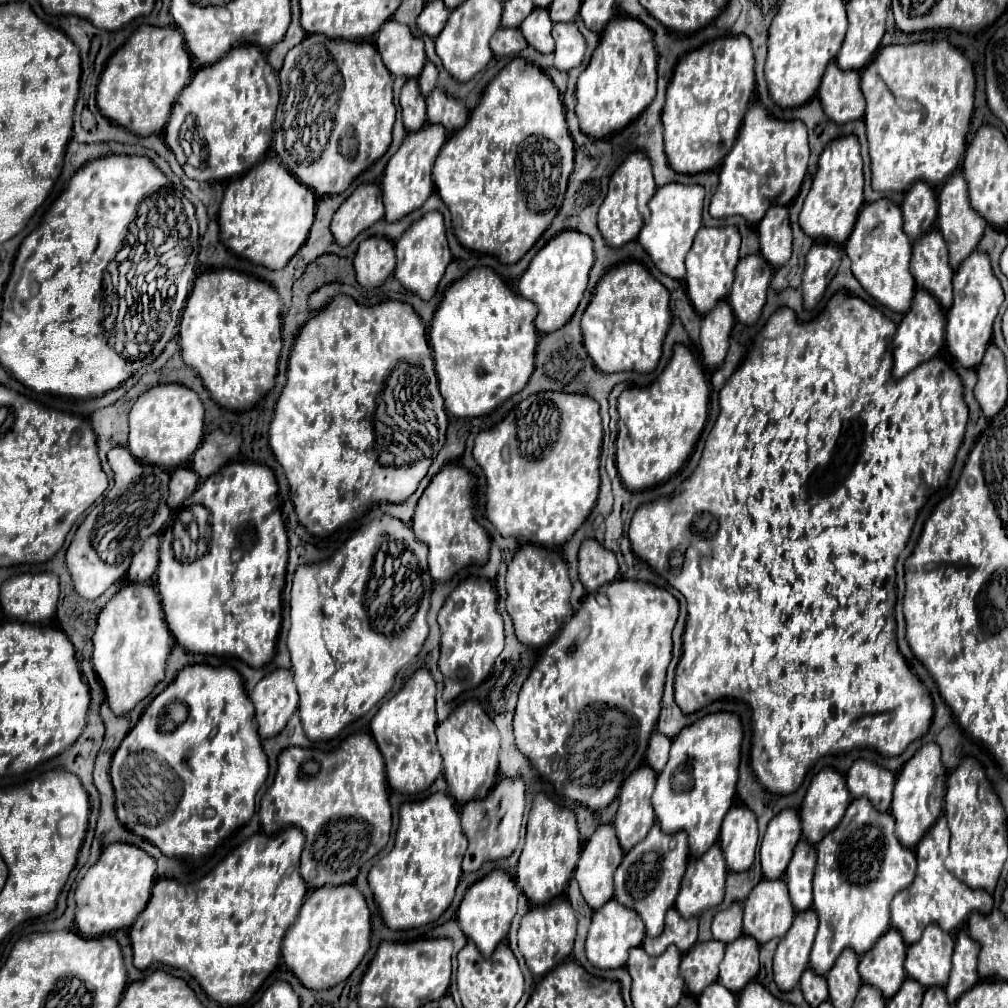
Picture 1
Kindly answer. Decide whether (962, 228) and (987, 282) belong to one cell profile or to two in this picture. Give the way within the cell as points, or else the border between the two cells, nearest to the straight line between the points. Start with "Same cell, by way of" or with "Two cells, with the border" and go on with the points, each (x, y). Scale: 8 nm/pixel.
Two cells, with the border (954, 272), (957, 272), (961, 266), (961, 263), (964, 263), (965, 259), (968, 259), (969, 255), (972, 255), (973, 251), (977, 250)

